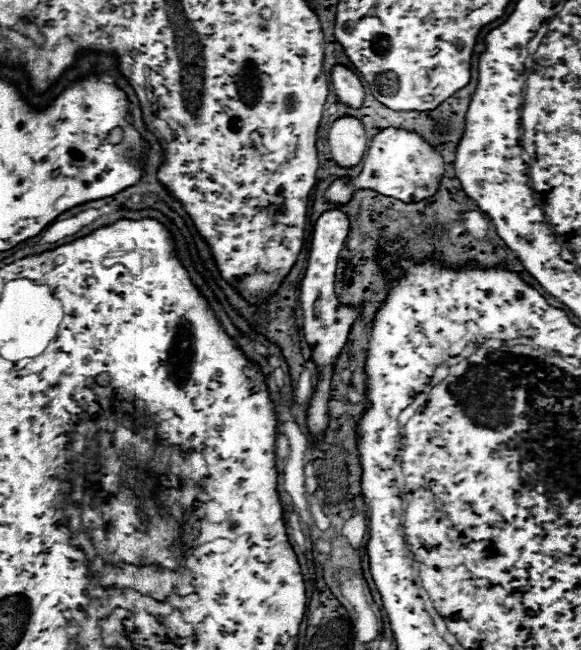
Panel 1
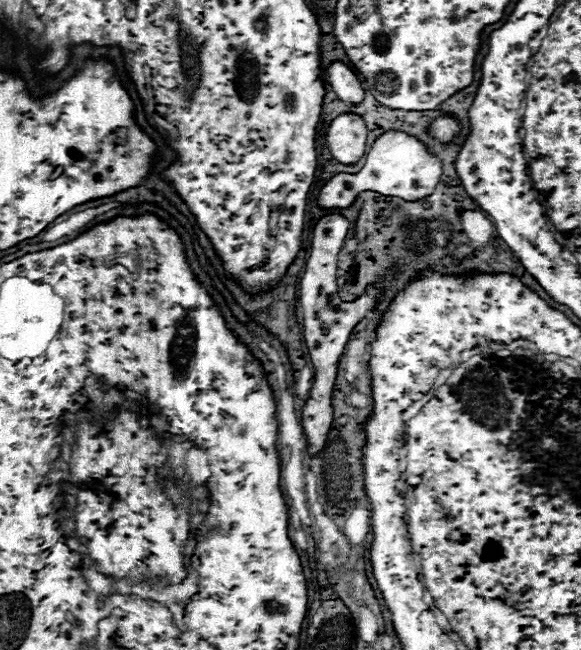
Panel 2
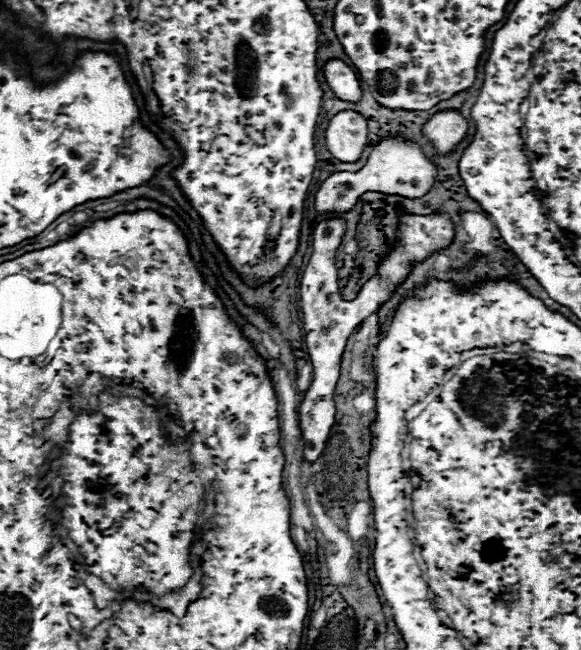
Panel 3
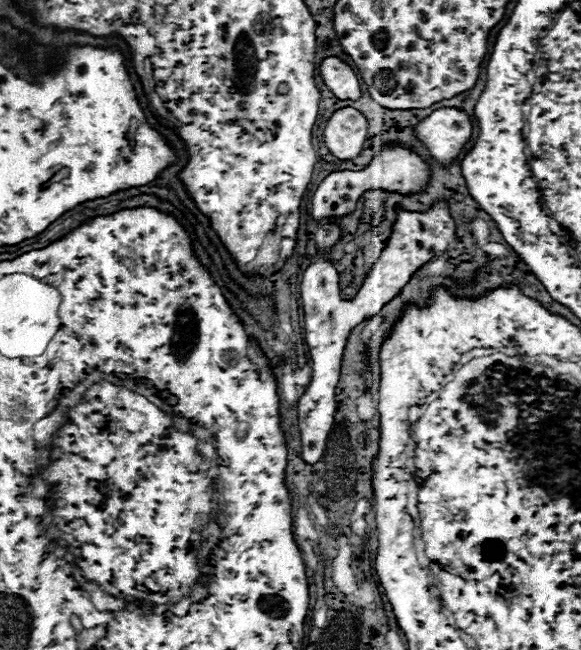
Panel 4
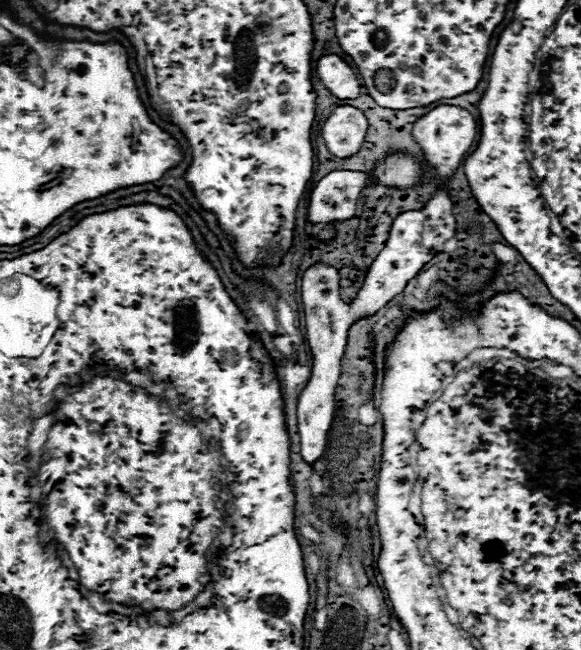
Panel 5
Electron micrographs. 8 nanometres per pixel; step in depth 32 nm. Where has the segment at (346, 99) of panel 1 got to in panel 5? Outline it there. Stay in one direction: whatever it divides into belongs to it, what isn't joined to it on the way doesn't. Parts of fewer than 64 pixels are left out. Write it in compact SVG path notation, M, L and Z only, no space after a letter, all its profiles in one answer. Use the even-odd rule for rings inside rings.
M326 54L316 62L316 76L336 98L360 96L360 84L354 70L336 54Z

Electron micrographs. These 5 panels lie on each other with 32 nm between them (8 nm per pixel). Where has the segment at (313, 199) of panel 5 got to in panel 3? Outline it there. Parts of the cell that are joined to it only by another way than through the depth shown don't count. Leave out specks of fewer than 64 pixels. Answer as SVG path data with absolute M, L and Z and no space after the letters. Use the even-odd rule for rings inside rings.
M384 138L370 154L368 164L358 172L334 172L328 176L316 196L314 196L314 210L316 214L342 214L354 208L360 194L366 190L384 192L384 194L398 194L404 198L418 198L424 196L436 178L436 166L430 158L420 152L420 146L410 140L402 138Z

